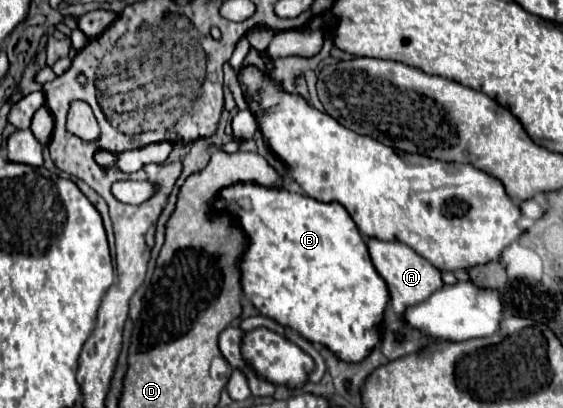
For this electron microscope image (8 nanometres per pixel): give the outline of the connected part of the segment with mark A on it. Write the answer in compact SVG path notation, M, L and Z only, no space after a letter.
M368 239L366 247L368 247L370 259L374 263L374 269L378 271L378 275L388 285L390 307L392 307L392 311L398 317L402 317L402 313L404 313L406 307L426 301L436 289L440 289L444 285L442 279L440 279L440 271L436 267L432 267L432 263L428 263L416 251L412 251L408 245L390 243L390 241L386 243L386 241L380 241L380 239Z

